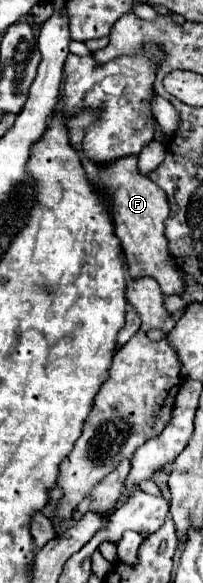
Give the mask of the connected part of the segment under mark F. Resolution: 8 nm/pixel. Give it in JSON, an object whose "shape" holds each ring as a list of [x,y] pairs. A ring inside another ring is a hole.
{"shape":[[[138,158],[116,160],[108,166],[96,166],[90,160],[84,160],[84,170],[90,176],[90,180],[100,186],[100,190],[106,194],[110,202],[116,236],[122,242],[124,256],[128,260],[130,278],[132,280],[154,278],[160,284],[164,296],[170,296],[170,294],[182,296],[184,274],[180,272],[180,266],[170,254],[168,238],[164,236],[164,220],[168,218],[168,212],[170,212],[166,192],[160,190],[148,176],[142,176],[138,172]]]}

